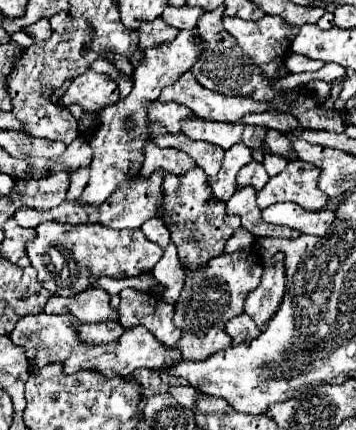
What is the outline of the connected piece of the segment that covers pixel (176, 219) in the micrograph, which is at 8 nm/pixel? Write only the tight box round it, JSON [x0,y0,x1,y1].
[161,166,241,268]

